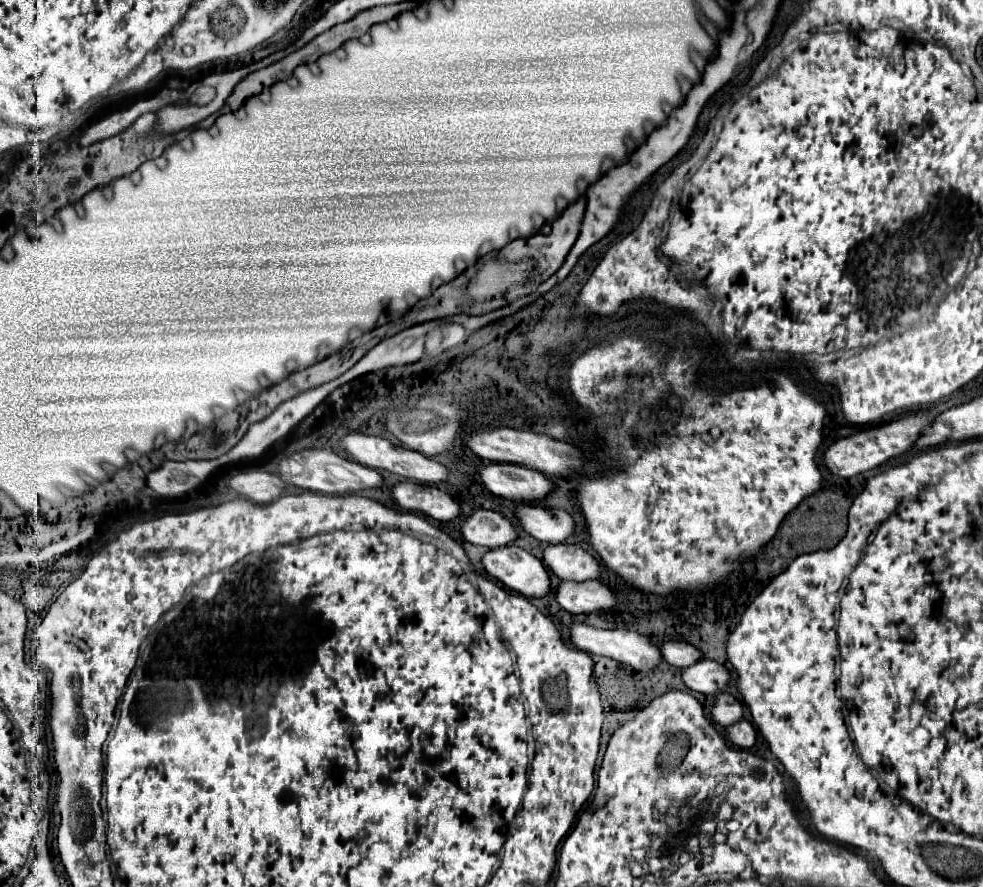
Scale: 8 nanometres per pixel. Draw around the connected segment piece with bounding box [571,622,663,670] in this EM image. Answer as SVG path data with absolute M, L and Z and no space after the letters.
M573 622L571 640L583 652L609 656L635 670L653 670L663 662L659 646L631 630L599 630L583 622Z

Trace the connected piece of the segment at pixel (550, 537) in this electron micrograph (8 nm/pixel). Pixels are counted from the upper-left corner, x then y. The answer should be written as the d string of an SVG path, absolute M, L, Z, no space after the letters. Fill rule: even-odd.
M519 504L517 518L525 532L547 544L563 544L575 532L575 520L571 514L543 504Z

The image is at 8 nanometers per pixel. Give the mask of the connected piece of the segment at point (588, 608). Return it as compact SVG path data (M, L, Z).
M599 580L589 582L561 582L555 594L561 608L571 614L589 614L597 610L611 610L617 604L617 594Z

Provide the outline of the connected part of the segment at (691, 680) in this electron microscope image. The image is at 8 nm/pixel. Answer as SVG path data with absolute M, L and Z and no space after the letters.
M701 660L701 662L681 670L681 678L683 678L685 686L695 692L717 694L719 690L723 690L729 684L731 672L715 660Z

